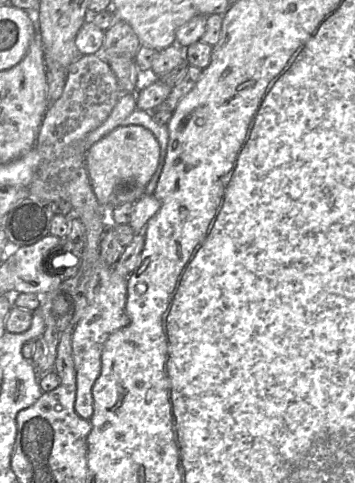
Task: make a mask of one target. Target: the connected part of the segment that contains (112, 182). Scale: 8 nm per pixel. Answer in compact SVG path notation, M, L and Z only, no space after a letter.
M121 125L94 143L86 154L86 168L99 203L110 208L115 193L126 187L146 187L160 157L159 142L141 125Z

